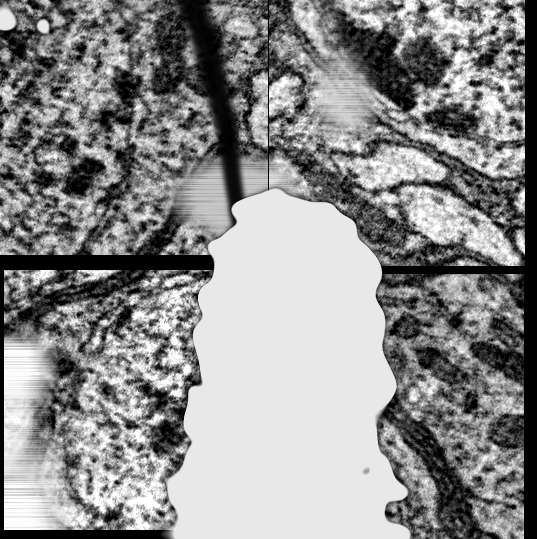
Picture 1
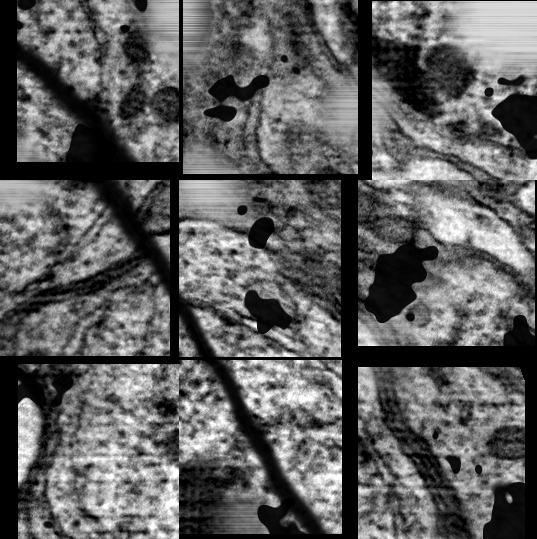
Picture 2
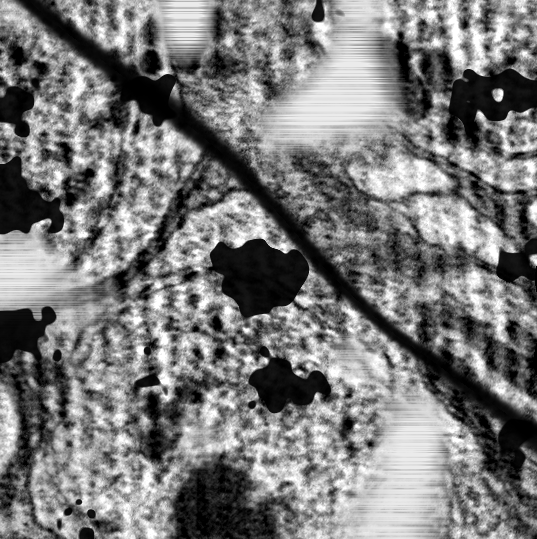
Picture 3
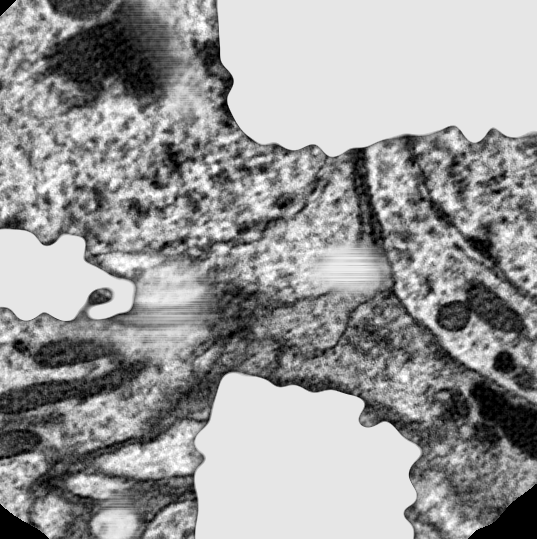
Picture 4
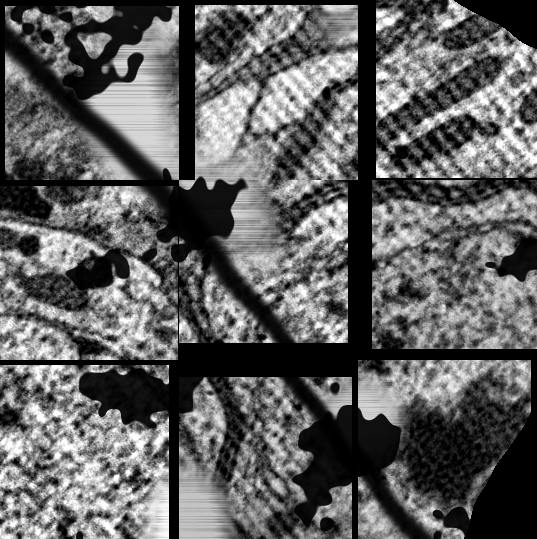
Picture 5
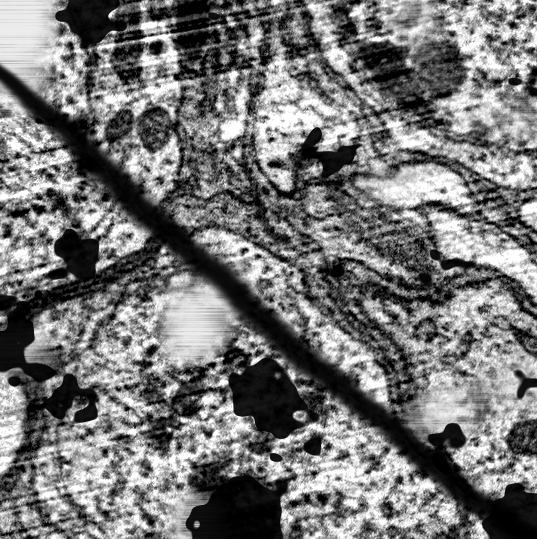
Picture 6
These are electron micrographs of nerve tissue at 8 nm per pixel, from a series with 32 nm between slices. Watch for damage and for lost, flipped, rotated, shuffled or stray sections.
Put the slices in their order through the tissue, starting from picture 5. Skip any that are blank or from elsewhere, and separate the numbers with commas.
5, 4, 3, 1, 2, 6

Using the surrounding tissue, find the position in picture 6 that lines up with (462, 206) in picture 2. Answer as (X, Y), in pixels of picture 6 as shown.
(467, 221)

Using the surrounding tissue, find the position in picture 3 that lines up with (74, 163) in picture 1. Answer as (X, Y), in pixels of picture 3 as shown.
(67, 172)

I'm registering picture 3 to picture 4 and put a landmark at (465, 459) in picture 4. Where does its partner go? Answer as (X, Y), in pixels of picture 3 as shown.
(253, 18)

